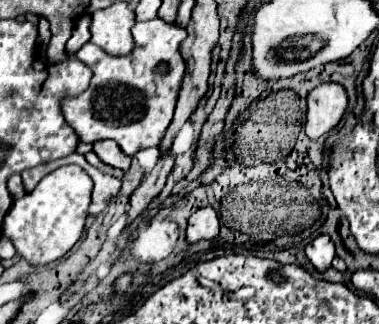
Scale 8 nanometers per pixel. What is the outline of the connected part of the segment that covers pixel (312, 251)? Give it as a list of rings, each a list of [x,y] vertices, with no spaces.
[[[326,234],[324,236],[318,236],[314,242],[310,242],[306,246],[306,258],[312,262],[312,266],[318,272],[326,272],[328,268],[332,268],[334,256],[336,256],[334,242]]]

